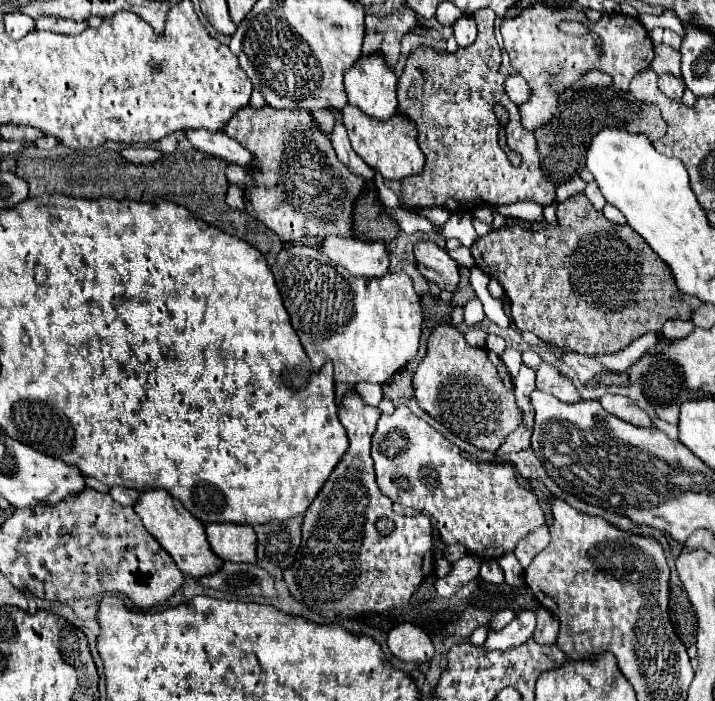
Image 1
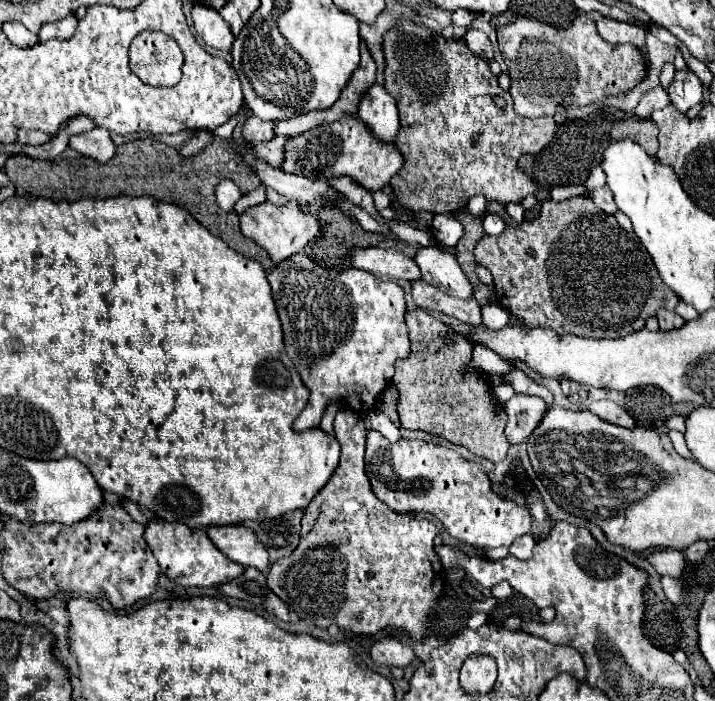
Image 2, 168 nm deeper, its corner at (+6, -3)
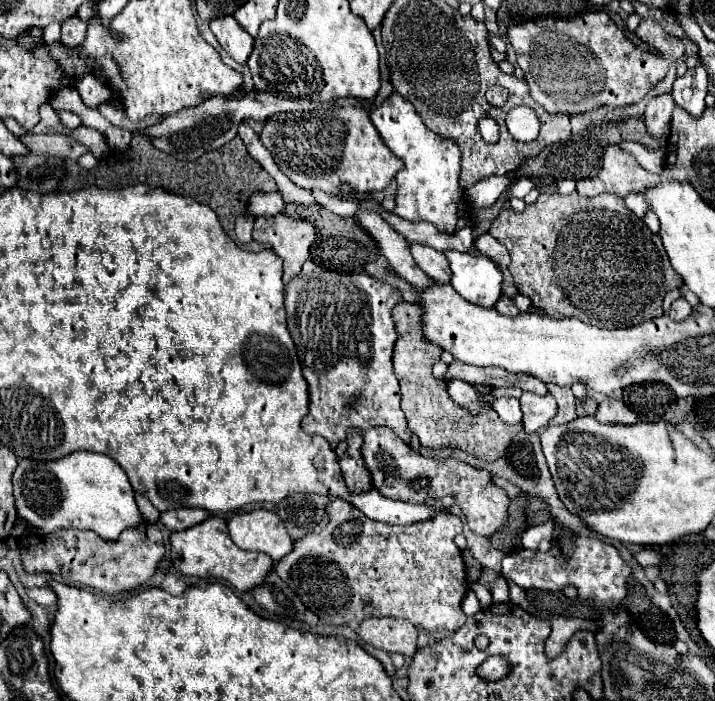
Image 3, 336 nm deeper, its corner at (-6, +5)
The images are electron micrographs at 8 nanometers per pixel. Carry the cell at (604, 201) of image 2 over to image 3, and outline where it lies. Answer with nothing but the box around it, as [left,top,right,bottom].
[624,194,648,218]

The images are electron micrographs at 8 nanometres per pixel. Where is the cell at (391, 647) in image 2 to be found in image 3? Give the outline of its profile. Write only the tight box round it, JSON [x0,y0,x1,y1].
[358,620,418,658]

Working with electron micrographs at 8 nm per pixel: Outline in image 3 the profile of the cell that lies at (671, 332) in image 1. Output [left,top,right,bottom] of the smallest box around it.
[668,298,692,322]

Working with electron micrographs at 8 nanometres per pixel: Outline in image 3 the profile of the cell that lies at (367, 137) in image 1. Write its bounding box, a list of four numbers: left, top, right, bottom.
[260,106,404,198]

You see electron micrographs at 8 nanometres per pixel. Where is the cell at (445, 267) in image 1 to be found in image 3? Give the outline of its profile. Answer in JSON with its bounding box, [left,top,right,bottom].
[444,252,502,308]

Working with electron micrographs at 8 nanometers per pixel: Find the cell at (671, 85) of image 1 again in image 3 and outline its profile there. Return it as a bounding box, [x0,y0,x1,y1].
[644,94,676,138]

